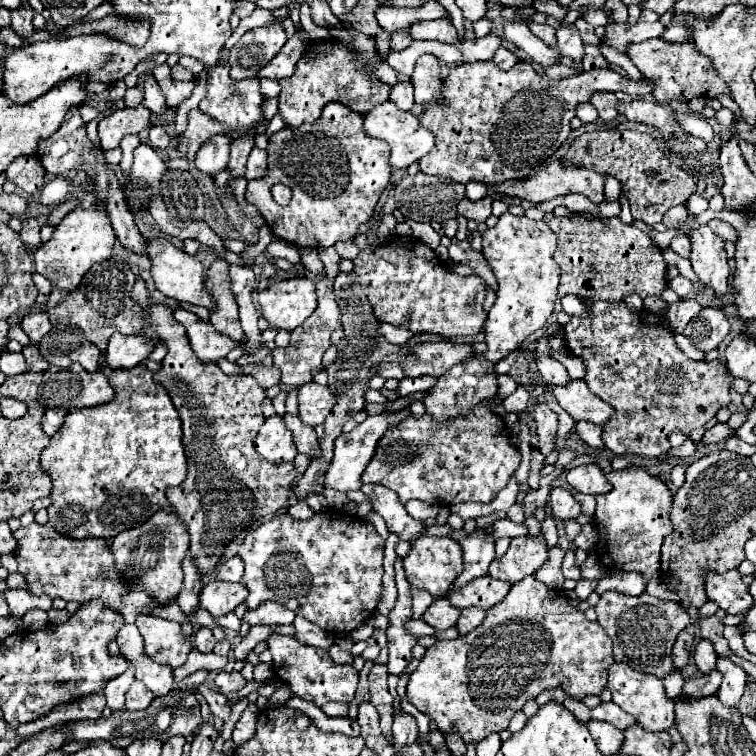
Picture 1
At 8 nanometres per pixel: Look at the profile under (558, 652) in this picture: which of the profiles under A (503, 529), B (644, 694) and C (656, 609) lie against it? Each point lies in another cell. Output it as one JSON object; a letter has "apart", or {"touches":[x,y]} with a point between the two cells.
{"A":"apart","B":{"touches":[607,675]},"C":{"touches":[608,637]}}

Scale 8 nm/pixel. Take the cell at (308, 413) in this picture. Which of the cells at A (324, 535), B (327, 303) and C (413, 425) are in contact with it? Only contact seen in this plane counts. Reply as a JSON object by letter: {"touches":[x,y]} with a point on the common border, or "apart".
{"A":"apart","B":{"touches":[305,383]},"C":"apart"}

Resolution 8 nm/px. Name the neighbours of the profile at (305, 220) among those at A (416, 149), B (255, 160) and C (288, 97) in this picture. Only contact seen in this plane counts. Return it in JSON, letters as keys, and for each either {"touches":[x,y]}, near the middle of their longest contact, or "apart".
{"A":{"touches":[377,138]},"B":{"touches":[265,167]},"C":{"touches":[322,110]}}

